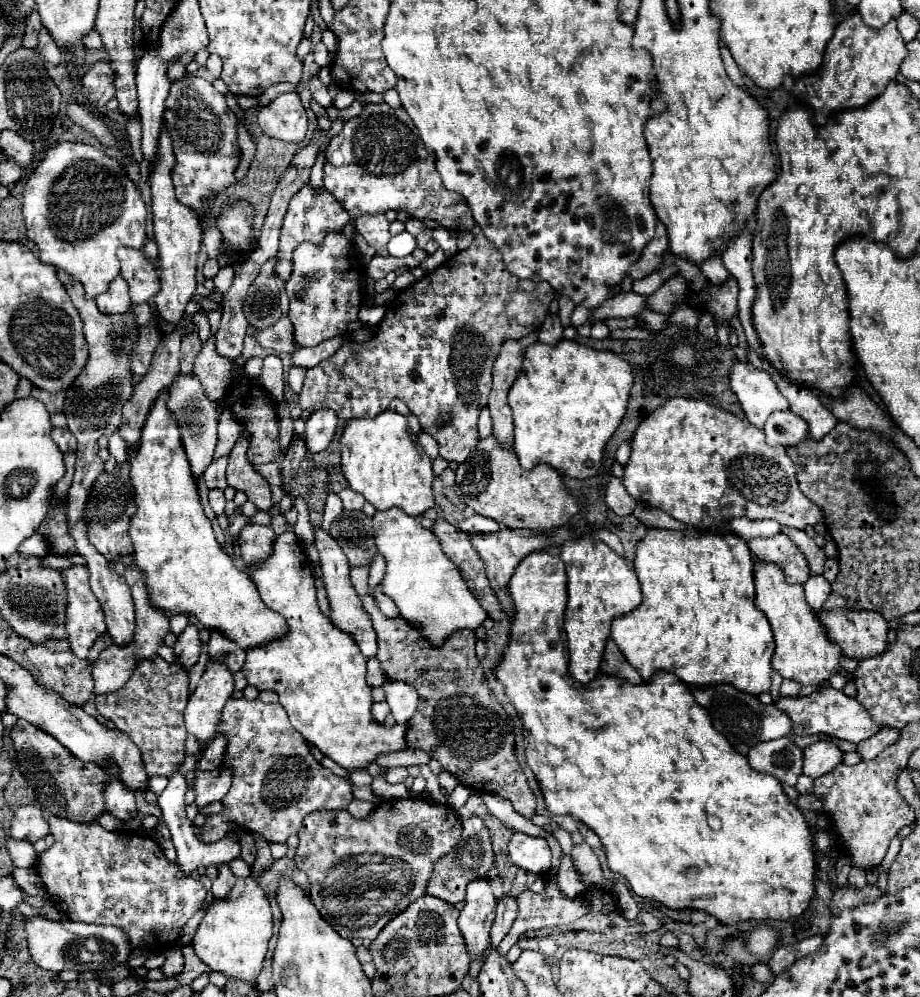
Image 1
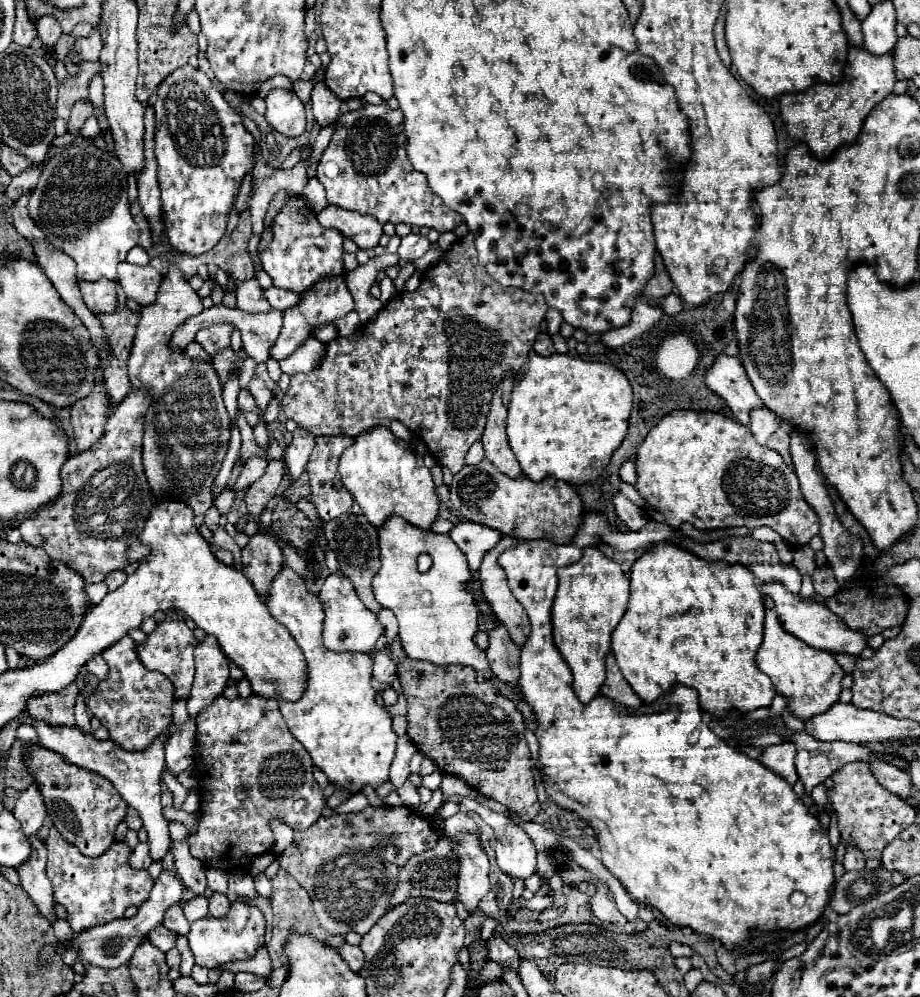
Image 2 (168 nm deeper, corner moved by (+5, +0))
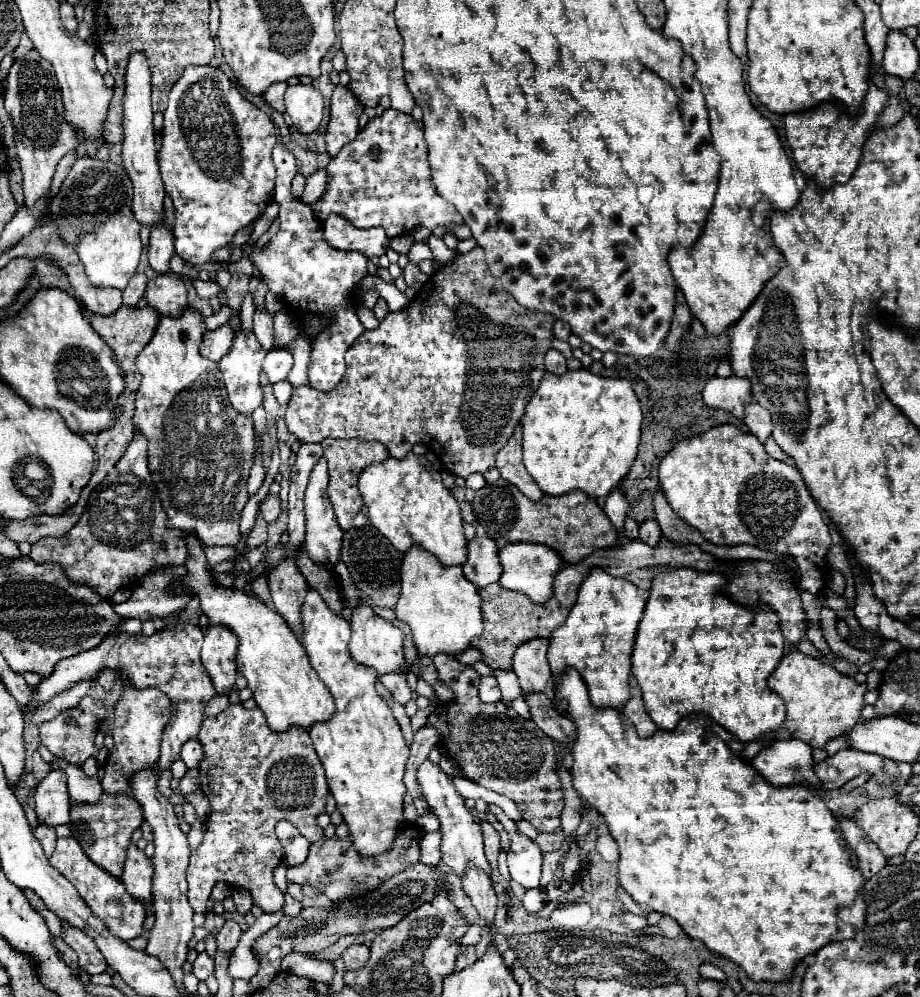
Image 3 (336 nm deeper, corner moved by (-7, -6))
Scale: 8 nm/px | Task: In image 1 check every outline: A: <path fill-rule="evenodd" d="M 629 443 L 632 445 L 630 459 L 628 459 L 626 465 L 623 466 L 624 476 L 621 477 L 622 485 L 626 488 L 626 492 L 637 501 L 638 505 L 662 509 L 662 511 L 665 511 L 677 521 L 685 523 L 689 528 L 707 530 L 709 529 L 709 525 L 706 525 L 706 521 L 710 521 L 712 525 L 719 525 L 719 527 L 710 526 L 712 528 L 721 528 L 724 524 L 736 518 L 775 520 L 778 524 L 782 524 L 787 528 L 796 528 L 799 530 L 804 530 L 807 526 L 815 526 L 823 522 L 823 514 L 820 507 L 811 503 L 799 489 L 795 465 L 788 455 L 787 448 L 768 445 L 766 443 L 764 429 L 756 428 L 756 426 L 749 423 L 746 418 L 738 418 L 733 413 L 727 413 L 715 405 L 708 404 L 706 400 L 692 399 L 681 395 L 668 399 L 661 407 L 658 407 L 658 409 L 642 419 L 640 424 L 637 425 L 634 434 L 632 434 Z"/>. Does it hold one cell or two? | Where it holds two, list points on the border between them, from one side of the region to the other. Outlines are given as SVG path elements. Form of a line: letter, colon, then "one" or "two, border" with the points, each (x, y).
A: one

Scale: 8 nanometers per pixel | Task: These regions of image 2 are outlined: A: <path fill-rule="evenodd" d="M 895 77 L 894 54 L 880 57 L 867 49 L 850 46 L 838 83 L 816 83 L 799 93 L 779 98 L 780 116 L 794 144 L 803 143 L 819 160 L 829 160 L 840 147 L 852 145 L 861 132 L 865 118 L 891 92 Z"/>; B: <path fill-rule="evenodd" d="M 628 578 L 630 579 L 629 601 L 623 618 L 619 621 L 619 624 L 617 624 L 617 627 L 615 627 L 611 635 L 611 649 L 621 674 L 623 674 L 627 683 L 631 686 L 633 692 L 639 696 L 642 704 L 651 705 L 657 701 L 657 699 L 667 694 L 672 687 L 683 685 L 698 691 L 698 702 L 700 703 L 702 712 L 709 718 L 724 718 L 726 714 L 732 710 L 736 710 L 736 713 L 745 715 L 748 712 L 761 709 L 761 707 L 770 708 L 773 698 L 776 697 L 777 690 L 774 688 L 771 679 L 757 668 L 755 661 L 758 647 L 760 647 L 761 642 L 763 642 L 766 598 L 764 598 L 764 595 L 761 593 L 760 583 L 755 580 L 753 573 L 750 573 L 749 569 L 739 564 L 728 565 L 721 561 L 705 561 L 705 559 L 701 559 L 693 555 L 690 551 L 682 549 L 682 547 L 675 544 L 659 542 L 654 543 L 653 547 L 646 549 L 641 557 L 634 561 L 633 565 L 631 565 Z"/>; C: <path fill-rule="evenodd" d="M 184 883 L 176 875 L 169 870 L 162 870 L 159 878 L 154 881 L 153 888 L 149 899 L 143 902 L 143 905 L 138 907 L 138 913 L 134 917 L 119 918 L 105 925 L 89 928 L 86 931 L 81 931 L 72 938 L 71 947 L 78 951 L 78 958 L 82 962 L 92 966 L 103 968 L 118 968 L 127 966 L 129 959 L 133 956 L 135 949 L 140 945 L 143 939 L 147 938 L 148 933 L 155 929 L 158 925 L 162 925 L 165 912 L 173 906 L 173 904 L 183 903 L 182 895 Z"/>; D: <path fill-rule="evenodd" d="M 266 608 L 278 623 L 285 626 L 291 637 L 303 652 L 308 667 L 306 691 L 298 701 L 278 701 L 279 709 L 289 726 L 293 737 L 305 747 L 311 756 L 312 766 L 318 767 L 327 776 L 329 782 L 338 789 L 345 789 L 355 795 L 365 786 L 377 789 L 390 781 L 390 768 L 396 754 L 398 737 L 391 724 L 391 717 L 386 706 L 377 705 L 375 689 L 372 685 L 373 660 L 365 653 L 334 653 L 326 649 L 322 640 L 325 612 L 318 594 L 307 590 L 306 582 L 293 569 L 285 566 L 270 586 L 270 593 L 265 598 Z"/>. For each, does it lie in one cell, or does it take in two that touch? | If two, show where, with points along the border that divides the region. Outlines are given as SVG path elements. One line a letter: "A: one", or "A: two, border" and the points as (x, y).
A: one
B: one
C: one
D: one

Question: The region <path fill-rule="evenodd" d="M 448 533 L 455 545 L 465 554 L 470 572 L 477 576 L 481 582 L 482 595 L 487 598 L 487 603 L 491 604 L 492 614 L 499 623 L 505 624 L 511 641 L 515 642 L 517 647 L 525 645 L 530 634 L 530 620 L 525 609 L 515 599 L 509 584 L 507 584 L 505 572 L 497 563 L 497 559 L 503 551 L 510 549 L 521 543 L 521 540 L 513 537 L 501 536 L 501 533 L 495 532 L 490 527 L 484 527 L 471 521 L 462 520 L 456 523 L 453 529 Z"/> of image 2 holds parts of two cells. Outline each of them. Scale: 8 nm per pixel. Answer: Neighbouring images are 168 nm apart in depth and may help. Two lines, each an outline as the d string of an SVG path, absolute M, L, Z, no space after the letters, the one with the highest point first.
M467 520L456 523L450 531L448 535L465 554L470 572L474 576L477 576L485 554L492 551L502 539L501 533L495 532L490 527Z
M502 536L492 551L488 551L483 558L477 578L481 582L482 595L491 604L492 614L499 623L505 624L511 641L517 647L525 645L530 634L530 620L525 609L515 599L509 584L507 584L505 572L497 563L497 559L503 551L521 543L521 540L513 537Z

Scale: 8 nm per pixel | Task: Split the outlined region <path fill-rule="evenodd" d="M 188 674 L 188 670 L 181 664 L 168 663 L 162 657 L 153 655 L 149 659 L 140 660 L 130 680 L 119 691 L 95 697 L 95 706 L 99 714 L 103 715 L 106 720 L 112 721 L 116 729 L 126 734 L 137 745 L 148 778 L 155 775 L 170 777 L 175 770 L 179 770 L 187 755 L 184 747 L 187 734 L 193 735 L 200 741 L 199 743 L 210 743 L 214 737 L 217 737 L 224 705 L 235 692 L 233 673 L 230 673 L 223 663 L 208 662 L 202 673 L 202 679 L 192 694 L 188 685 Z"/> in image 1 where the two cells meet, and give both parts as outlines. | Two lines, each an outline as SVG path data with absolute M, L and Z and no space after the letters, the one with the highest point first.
M153 655L149 659L140 660L130 680L119 691L95 697L95 706L99 714L103 715L106 720L112 721L116 725L116 729L126 734L137 745L148 778L155 775L170 777L172 773L175 773L175 770L179 770L184 758L186 758L184 743L186 743L187 732L184 711L191 695L188 674L188 670L183 668L181 664L168 663L162 657Z
M208 662L202 673L198 687L190 695L186 710L184 711L185 728L188 735L193 735L199 743L210 743L217 737L218 728L221 725L221 715L224 705L232 698L235 692L233 673L223 663Z

